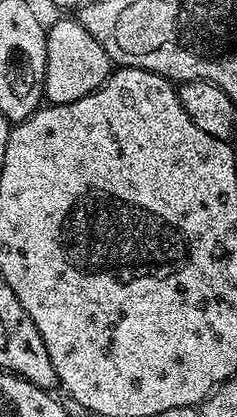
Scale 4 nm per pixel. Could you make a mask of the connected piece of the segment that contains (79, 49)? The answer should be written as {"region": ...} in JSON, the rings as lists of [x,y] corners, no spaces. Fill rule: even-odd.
{"region":[[[79,18],[60,19],[46,31],[46,77],[44,97],[49,104],[73,103],[98,90],[112,74],[112,58],[81,25]]]}

